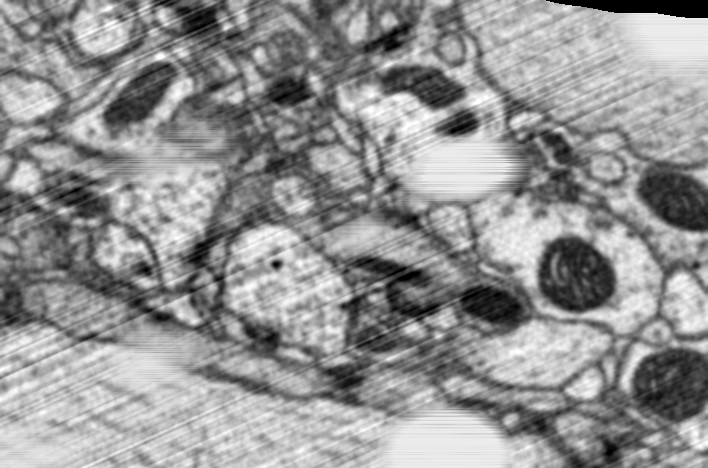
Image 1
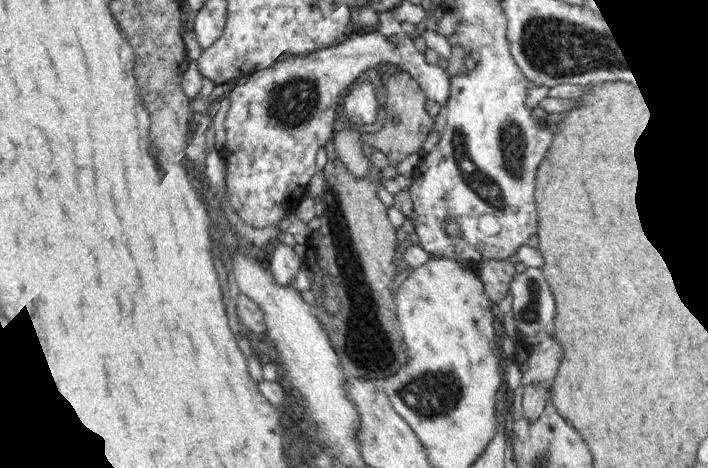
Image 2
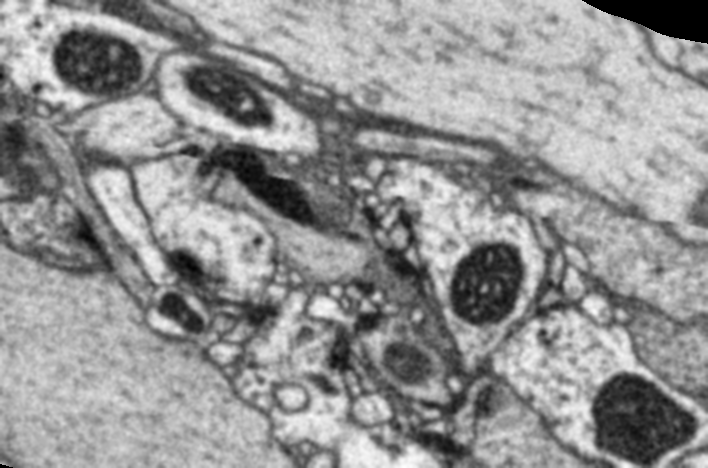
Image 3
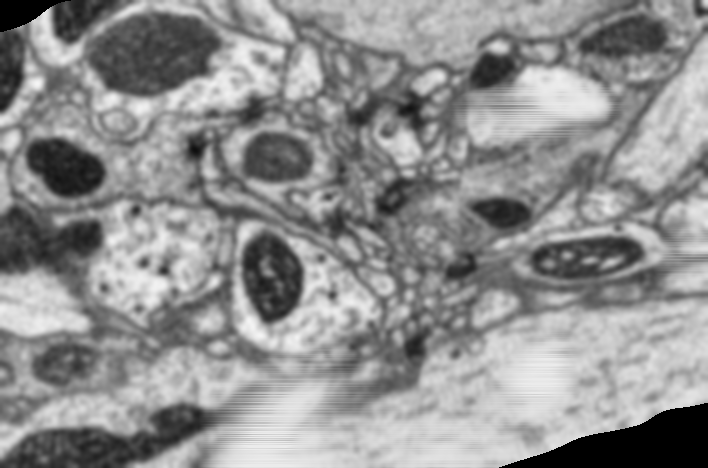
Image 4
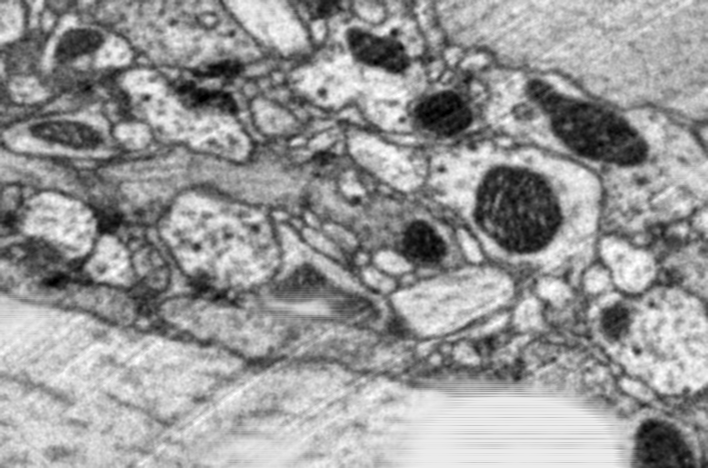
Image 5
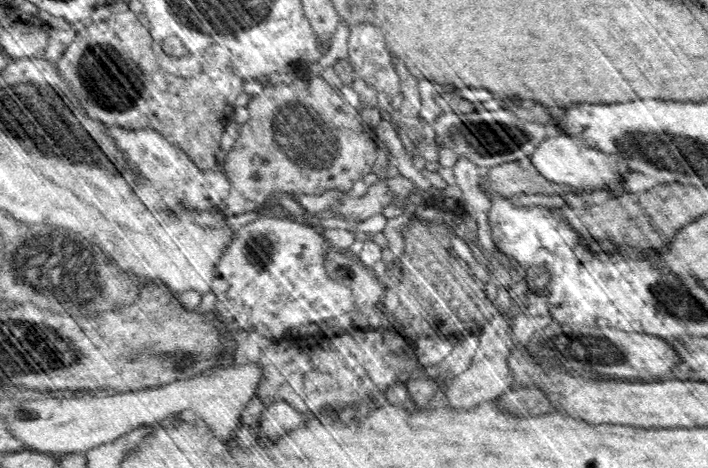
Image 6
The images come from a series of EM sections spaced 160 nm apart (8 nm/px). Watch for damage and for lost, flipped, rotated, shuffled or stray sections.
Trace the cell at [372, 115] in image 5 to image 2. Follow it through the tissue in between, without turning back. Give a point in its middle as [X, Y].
[489, 150]

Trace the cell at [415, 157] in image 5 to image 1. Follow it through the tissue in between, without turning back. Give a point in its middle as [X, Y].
[449, 222]

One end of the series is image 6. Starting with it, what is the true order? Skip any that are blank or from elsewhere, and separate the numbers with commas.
6, 4, 3, 2, 1, 5

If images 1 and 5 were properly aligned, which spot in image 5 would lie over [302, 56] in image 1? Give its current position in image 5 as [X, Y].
[223, 20]

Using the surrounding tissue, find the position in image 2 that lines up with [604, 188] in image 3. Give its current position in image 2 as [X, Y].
[108, 95]

